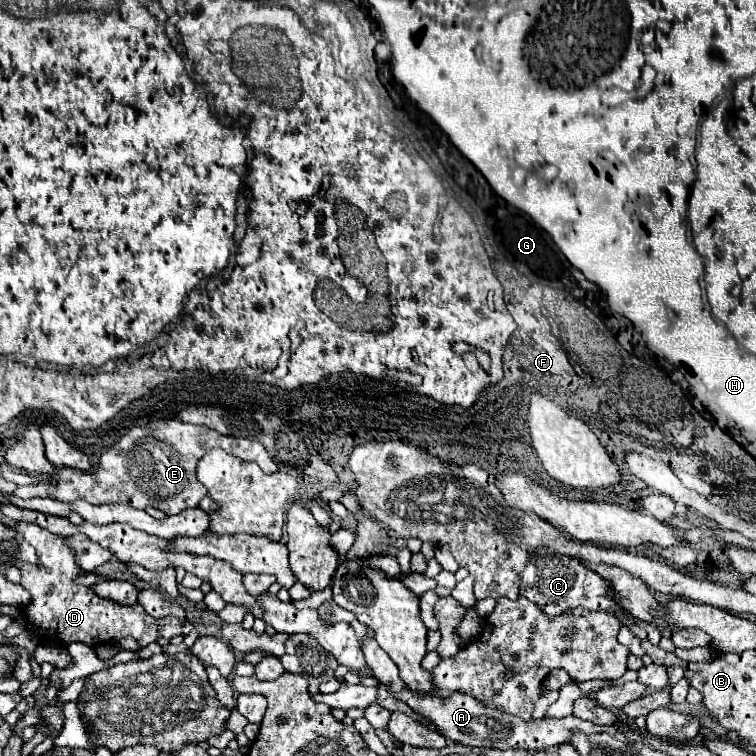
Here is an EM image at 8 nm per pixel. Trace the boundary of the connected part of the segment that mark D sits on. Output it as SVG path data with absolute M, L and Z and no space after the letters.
M17 522L13 530L19 532L25 538L25 542L35 546L39 556L39 564L17 562L17 568L21 570L21 586L31 594L31 600L23 608L23 614L37 638L55 644L81 642L87 646L97 646L115 642L123 636L133 636L141 646L147 646L155 642L159 636L171 640L181 634L185 620L179 620L175 616L157 620L149 616L141 604L123 606L109 598L97 596L93 586L79 586L75 580L85 576L87 572L75 562L75 552L67 542L69 536L53 534L31 522Z

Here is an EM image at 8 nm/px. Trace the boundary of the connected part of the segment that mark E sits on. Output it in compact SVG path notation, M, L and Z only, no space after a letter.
M155 420L145 426L131 428L115 446L111 446L99 460L97 470L83 472L77 468L61 468L57 478L41 478L37 484L17 486L13 492L19 498L53 498L59 502L87 500L91 504L127 502L133 508L145 510L147 506L159 508L165 514L179 514L185 508L195 508L205 496L205 488L195 476L197 462L205 450L223 448L241 460L257 462L263 472L277 472L277 464L267 454L261 442L245 438L223 436L207 426L185 424L179 420Z

